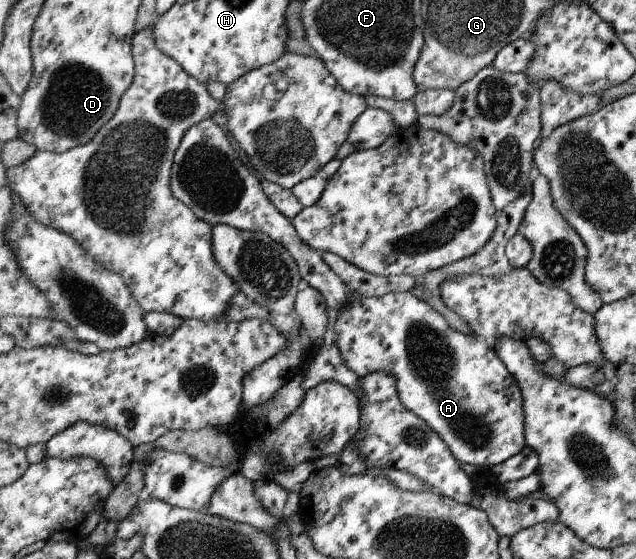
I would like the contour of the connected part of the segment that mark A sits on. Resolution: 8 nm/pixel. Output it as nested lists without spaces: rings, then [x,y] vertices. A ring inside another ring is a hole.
[[[356,291],[351,292],[349,305],[346,305],[344,309],[338,311],[337,318],[334,333],[336,333],[338,337],[336,337],[335,344],[339,347],[338,351],[340,352],[342,361],[344,361],[344,365],[361,378],[368,376],[369,373],[378,373],[378,371],[393,374],[393,376],[397,378],[397,389],[400,391],[402,405],[405,405],[407,410],[410,410],[412,413],[417,414],[419,418],[422,418],[430,429],[436,431],[436,433],[444,439],[446,446],[452,451],[457,461],[460,461],[462,464],[471,463],[472,465],[478,465],[480,467],[487,466],[489,471],[491,467],[496,467],[498,464],[504,463],[511,457],[517,456],[518,453],[527,446],[525,439],[525,397],[521,391],[521,386],[517,378],[509,372],[509,368],[505,362],[497,356],[497,352],[484,338],[480,338],[478,335],[472,333],[464,334],[451,328],[449,323],[439,312],[434,310],[423,300],[416,298],[410,291],[387,293],[380,297],[362,297],[362,293],[356,293]]]

